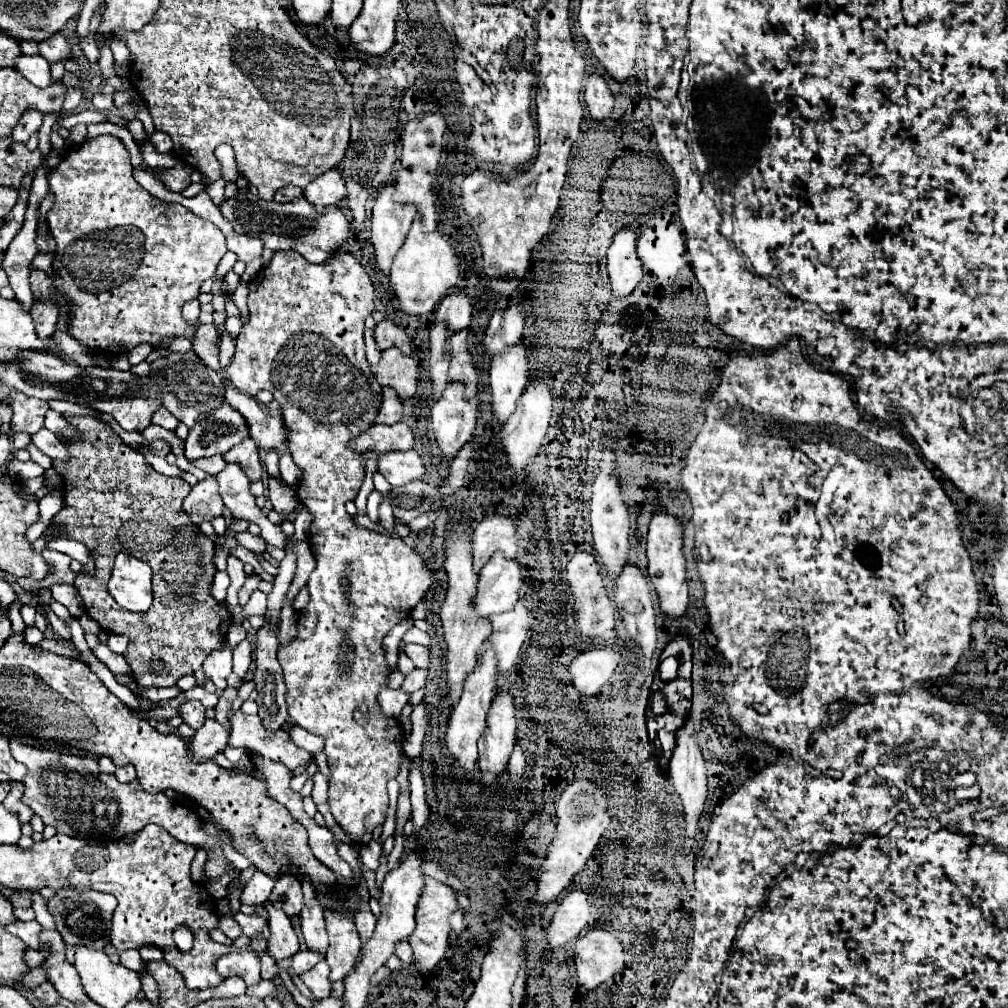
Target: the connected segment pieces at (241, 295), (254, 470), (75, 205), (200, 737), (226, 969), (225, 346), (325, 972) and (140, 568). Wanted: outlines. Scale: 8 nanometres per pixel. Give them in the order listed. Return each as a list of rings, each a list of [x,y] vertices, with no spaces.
[[[241,285],[237,291],[235,291],[235,295],[233,295],[233,301],[235,301],[235,305],[239,307],[239,311],[243,313],[243,323],[247,321],[247,285]]]
[[[247,437],[245,443],[239,443],[237,447],[229,449],[223,457],[225,457],[227,463],[237,463],[237,465],[241,465],[241,469],[247,473],[247,477],[249,477],[251,481],[259,481],[259,479],[261,479],[263,467],[261,467],[261,463],[259,463],[257,445],[253,443],[251,437]]]
[[[103,135],[103,137],[95,137],[91,141],[81,143],[77,149],[71,149],[67,159],[61,161],[61,165],[51,173],[49,177],[49,187],[55,193],[55,207],[47,213],[47,225],[49,225],[49,233],[55,239],[55,261],[53,261],[53,279],[49,279],[45,273],[41,273],[39,269],[31,269],[31,291],[37,299],[65,299],[71,309],[73,309],[73,319],[69,325],[69,333],[71,337],[75,337],[81,345],[89,347],[91,351],[113,351],[115,347],[127,347],[127,349],[119,349],[119,351],[131,351],[133,347],[141,345],[141,343],[149,343],[153,347],[175,339],[175,337],[187,337],[193,339],[195,335],[195,325],[185,321],[181,315],[181,307],[187,301],[193,301],[199,297],[199,287],[205,279],[215,275],[217,263],[221,261],[221,257],[227,253],[227,243],[225,243],[225,235],[221,233],[221,229],[217,229],[217,225],[199,219],[197,215],[193,215],[189,209],[185,209],[179,203],[165,203],[157,197],[153,197],[151,193],[147,193],[131,175],[131,163],[129,163],[129,153],[123,147],[123,143],[111,135]]]
[[[205,719],[205,725],[189,739],[189,747],[195,759],[211,759],[229,745],[229,729],[215,719]]]
[[[229,953],[219,959],[217,973],[221,977],[241,977],[247,985],[257,985],[261,981],[259,957],[253,953]]]
[[[223,339],[221,347],[219,347],[219,363],[223,367],[227,367],[231,357],[233,357],[233,353],[235,353],[235,341],[233,339]]]
[[[319,961],[311,971],[303,973],[301,975],[301,981],[311,989],[311,993],[317,997],[317,999],[327,999],[331,997],[331,989],[333,989],[333,983],[329,981],[329,965],[327,961]]]
[[[119,553],[107,591],[123,609],[133,613],[147,611],[153,601],[151,567],[129,553]]]

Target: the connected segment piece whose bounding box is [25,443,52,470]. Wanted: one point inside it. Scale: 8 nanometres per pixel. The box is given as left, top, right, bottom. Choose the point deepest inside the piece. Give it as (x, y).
(36, 455)

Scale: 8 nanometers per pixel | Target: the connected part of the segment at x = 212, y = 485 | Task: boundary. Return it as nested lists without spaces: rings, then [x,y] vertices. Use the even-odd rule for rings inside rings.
[[[205,477],[199,481],[189,497],[183,503],[185,513],[195,525],[201,525],[203,521],[213,521],[223,513],[223,501],[217,491],[217,479],[215,477]]]

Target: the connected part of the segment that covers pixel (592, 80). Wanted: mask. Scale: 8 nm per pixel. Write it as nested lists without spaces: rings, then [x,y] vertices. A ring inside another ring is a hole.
[[[591,73],[587,77],[583,95],[585,95],[585,103],[587,103],[591,119],[601,121],[601,119],[609,117],[609,113],[613,109],[613,91],[609,89],[609,85],[601,73]]]

